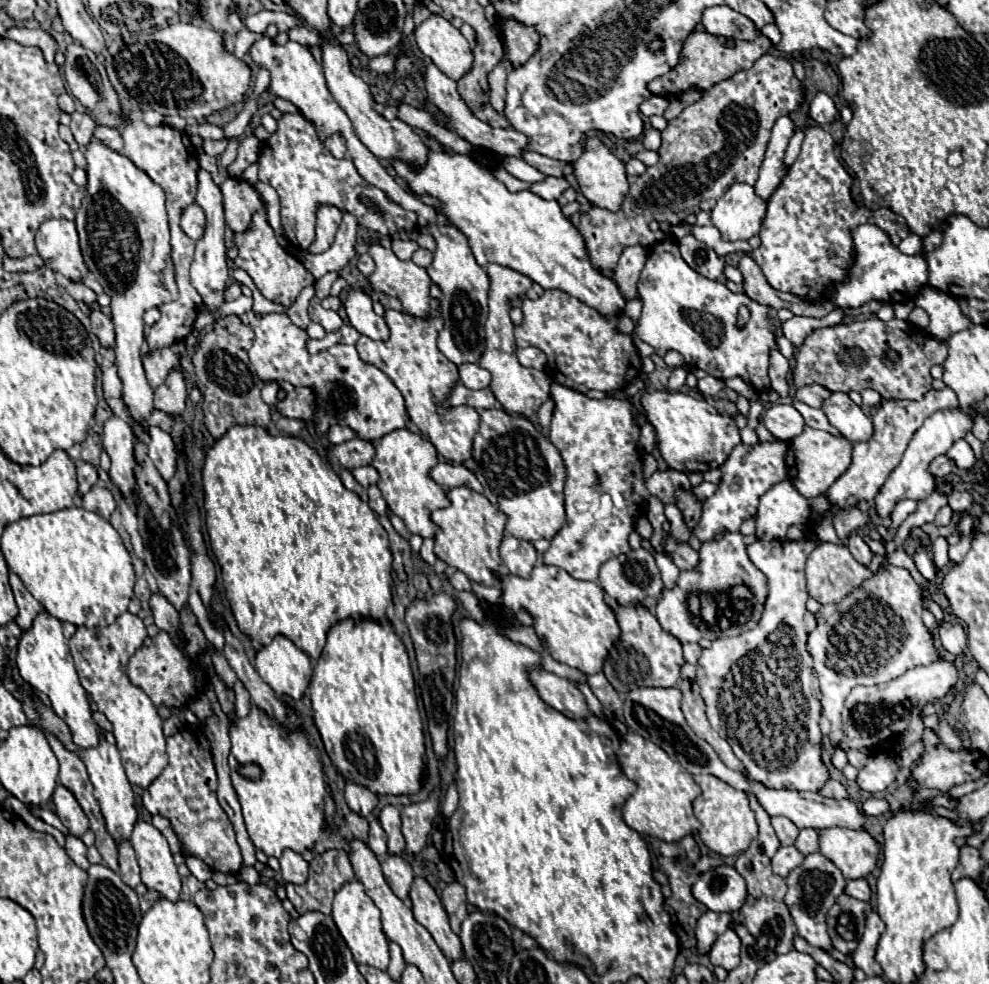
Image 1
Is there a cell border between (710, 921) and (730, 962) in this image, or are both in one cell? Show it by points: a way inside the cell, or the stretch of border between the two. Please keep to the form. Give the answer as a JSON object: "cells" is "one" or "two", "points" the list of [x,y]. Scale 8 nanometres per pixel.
{"cells":"two","points":[[708,954],[714,941],[724,931],[732,927]]}

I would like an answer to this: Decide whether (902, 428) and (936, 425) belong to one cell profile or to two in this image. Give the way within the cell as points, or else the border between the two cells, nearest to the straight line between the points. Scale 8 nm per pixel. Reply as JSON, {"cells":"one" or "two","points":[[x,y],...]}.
{"cells":"two","points":[[887,481],[890,473],[900,464],[904,451],[908,448],[914,433],[922,427],[924,421],[938,411],[959,406]]}

